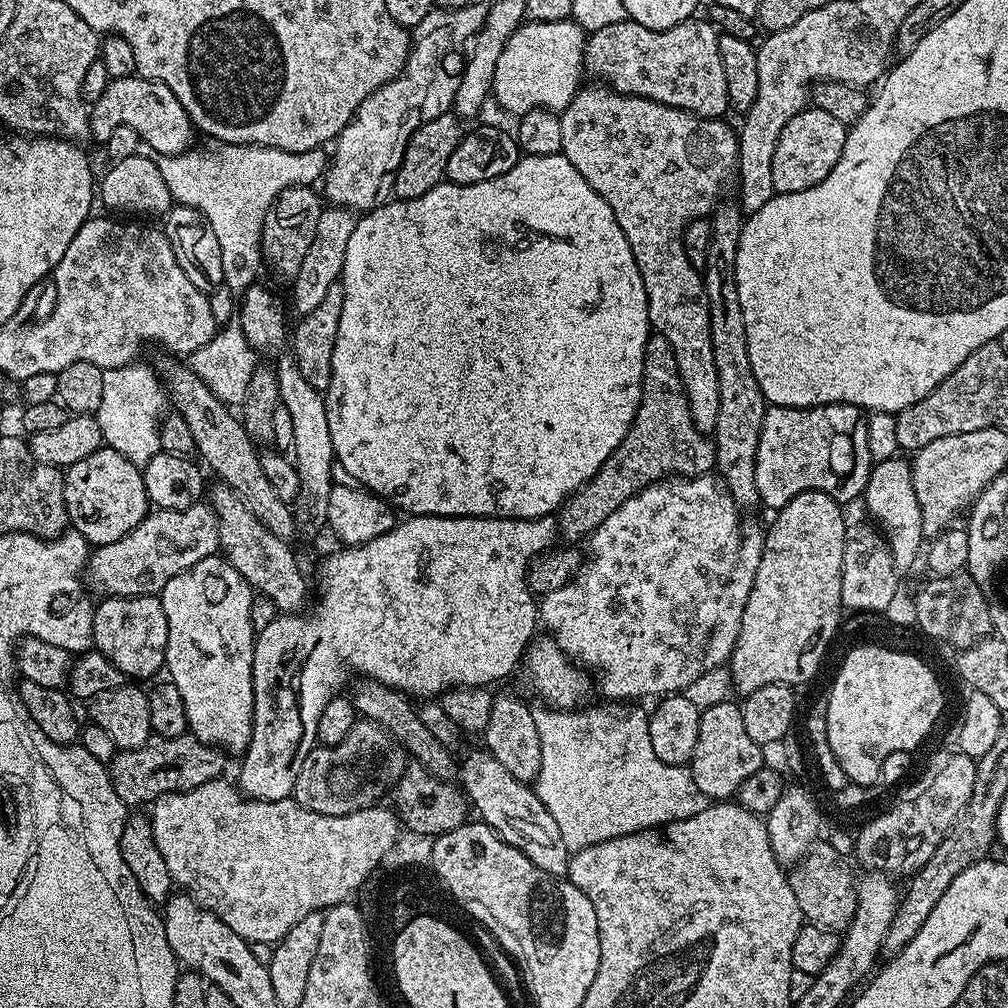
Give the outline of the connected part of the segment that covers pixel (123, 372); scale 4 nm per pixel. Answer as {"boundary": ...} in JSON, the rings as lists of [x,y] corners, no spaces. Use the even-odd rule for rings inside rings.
{"boundary":[[[141,362],[124,364],[121,368],[105,368],[102,374],[102,406],[94,413],[102,438],[122,458],[143,466],[160,451],[160,421],[166,412],[166,388]]]}

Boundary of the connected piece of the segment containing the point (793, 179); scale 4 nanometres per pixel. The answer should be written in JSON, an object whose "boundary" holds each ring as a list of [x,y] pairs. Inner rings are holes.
{"boundary":[[[809,106],[804,111],[794,114],[790,122],[782,130],[782,138],[778,138],[778,146],[774,150],[774,193],[801,192],[810,186],[818,186],[830,170],[842,158],[842,146],[846,146],[848,128],[838,118],[826,114],[826,110]]]}

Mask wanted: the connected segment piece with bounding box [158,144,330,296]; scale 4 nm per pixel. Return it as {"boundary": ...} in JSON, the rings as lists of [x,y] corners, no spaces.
{"boundary":[[[225,144],[216,146],[213,152],[196,151],[182,152],[179,156],[160,156],[158,163],[162,178],[166,178],[166,186],[176,204],[198,210],[206,222],[210,222],[210,230],[214,230],[214,238],[218,238],[222,255],[223,285],[238,296],[257,281],[257,274],[262,269],[260,235],[264,215],[270,210],[274,198],[287,188],[315,185],[323,177],[330,156],[323,147],[287,152],[257,144]]]}

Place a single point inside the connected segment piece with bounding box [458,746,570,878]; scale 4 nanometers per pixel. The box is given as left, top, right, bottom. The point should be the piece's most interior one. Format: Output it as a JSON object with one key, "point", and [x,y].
{"point":[513,809]}

